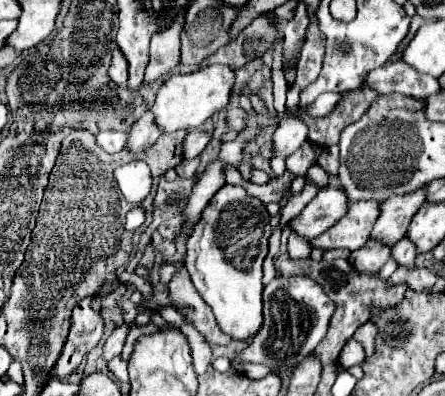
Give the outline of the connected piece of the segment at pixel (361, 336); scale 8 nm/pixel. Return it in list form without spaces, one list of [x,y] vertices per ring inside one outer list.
[[[365,322],[365,324],[361,324],[361,328],[355,332],[353,338],[355,338],[357,342],[361,342],[363,348],[365,348],[365,354],[371,356],[371,354],[375,352],[375,336],[377,336],[377,326],[371,324],[371,322]]]

